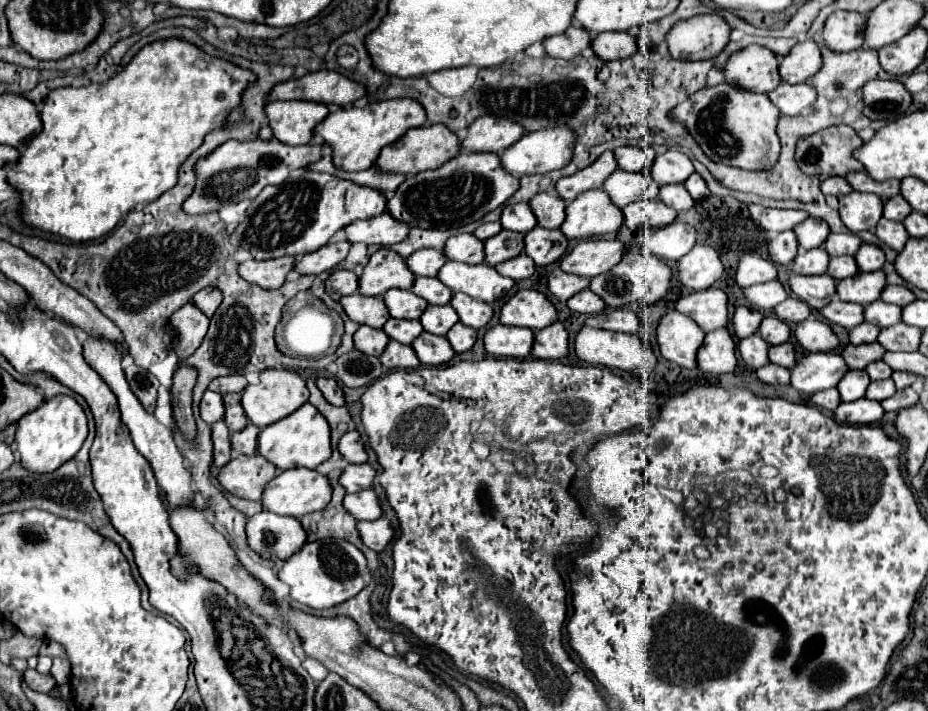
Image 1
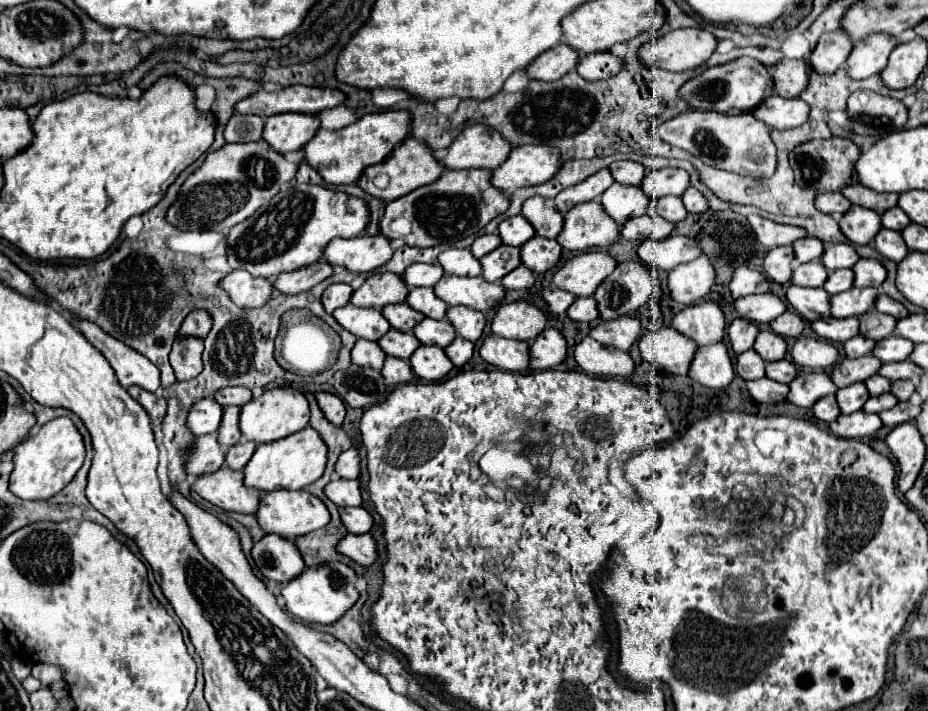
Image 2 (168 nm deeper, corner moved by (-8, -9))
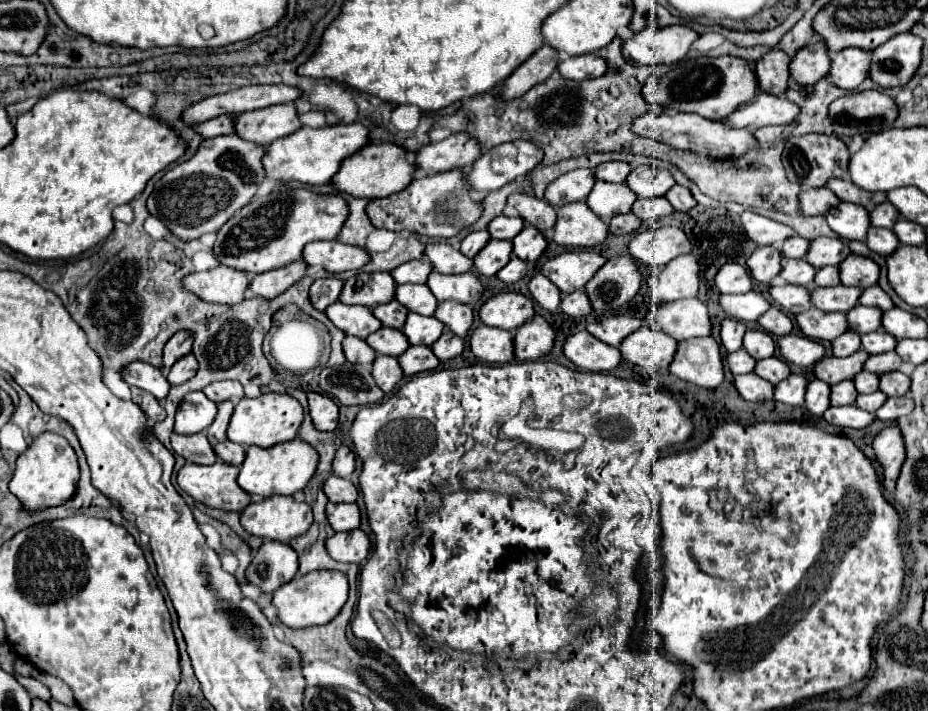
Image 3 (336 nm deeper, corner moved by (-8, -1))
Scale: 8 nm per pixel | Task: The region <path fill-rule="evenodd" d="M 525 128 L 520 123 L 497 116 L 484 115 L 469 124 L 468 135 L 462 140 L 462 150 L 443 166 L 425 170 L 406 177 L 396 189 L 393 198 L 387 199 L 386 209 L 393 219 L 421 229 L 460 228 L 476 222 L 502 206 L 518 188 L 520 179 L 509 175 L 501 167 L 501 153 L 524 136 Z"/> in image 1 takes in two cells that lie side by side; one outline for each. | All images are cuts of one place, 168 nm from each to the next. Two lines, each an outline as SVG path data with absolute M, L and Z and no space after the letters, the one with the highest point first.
M484 115L469 124L468 135L462 140L462 150L503 153L524 136L520 123L497 116Z
M460 152L454 159L435 170L425 170L425 172L406 177L403 184L396 189L393 198L387 199L386 209L389 210L389 215L393 219L421 229L460 228L460 226L476 222L488 212L505 204L506 200L509 200L510 196L520 188L519 177L509 175L509 172L501 167L500 157L499 153L494 152Z

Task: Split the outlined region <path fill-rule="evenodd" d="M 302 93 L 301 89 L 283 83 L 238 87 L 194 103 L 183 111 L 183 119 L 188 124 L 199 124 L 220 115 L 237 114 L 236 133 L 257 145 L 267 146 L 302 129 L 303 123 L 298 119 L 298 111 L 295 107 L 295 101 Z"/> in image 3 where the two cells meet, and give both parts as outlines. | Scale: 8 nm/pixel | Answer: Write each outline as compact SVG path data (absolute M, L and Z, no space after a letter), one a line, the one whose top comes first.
M283 83L238 87L194 103L183 111L183 119L188 124L199 124L220 115L239 114L276 104L295 103L302 93L301 89Z
M295 103L276 104L237 114L236 133L257 145L271 145L302 129Z

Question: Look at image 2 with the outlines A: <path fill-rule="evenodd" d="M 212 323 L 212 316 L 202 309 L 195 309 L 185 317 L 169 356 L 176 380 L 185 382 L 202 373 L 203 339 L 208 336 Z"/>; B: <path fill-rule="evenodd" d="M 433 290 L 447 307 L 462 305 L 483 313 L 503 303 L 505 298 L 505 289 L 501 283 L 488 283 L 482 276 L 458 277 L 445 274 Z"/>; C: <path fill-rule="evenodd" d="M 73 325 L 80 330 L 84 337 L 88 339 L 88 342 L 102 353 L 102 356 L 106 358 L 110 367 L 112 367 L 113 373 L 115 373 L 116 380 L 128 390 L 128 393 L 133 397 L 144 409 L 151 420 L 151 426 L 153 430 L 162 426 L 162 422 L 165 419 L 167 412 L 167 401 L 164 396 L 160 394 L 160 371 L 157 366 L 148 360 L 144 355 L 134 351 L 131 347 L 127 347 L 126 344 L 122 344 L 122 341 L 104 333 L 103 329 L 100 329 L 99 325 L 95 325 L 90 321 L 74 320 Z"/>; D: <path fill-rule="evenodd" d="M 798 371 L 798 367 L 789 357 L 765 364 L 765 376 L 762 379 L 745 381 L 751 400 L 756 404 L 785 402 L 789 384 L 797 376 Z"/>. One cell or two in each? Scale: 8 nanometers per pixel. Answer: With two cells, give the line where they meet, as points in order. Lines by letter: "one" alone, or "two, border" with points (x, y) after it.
A: two, border (176, 337), (183, 339), (189, 336), (196, 336), (202, 339)
B: one
C: two, border (126, 389), (130, 385), (135, 385), (150, 392), (159, 393)
D: two, border (764, 376), (776, 380), (788, 385)

